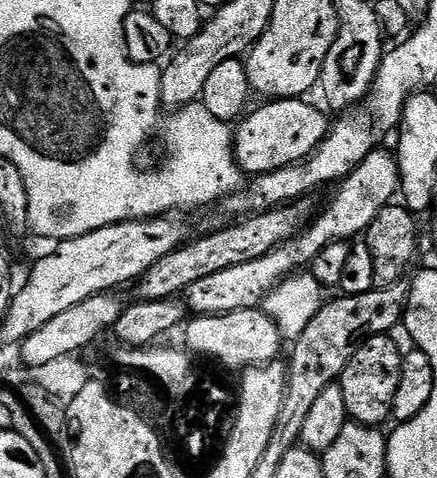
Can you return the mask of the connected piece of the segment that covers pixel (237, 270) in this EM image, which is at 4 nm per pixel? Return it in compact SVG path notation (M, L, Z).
M383 149L372 150L371 155L352 174L348 174L338 183L337 189L339 191L332 196L327 211L324 214L323 211L316 213L310 226L300 232L296 238L291 238L285 244L273 248L273 252L269 252L267 256L261 256L261 260L249 260L249 264L236 264L233 268L224 268L222 272L216 272L213 276L205 276L203 279L197 280L197 284L193 284L185 292L186 309L195 316L217 316L229 312L260 309L263 301L267 299L267 294L273 292L273 288L280 286L283 281L291 277L300 268L310 267L312 260L317 256L317 252L321 252L321 248L325 248L325 244L351 240L366 232L369 224L373 224L377 212L381 212L381 208L392 205L394 198L391 197L396 197L399 194L399 163L392 151L390 154L389 151Z

